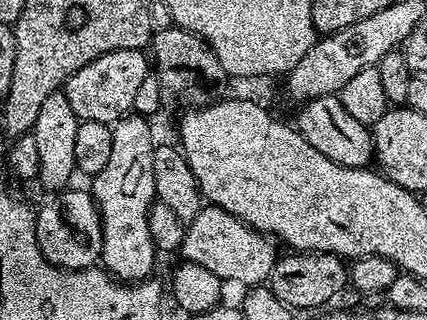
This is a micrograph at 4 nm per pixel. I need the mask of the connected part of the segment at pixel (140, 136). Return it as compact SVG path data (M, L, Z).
M128 113L111 127L113 149L109 165L90 180L89 192L99 207L103 220L103 253L101 263L116 280L140 282L152 274L157 252L149 237L149 209L156 202L153 185L153 153L157 138L142 115Z

